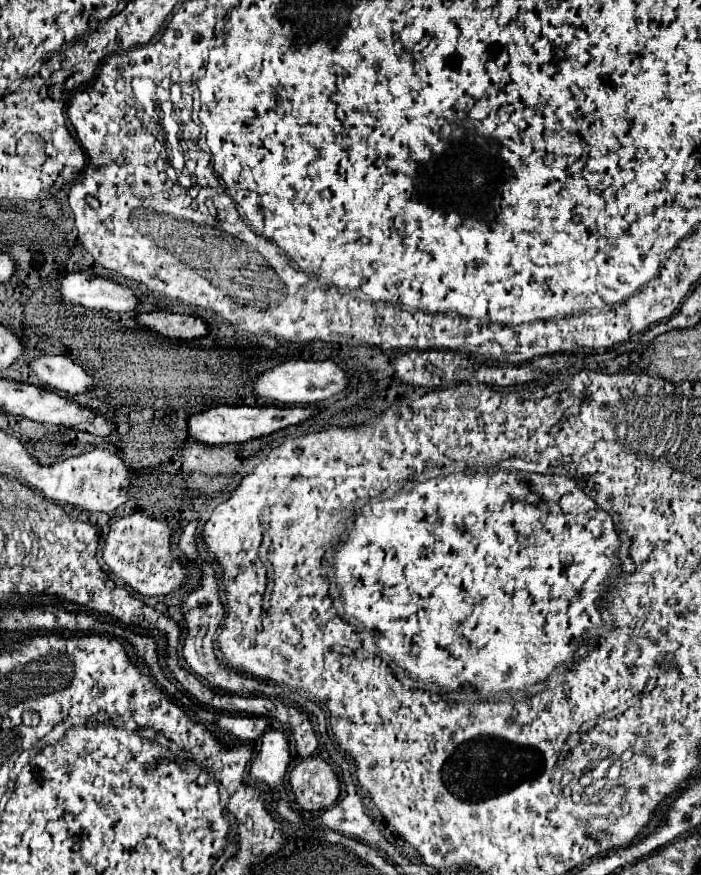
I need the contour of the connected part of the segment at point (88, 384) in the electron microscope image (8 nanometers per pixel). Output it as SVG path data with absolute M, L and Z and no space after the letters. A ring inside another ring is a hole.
M42 356L30 362L32 372L50 388L74 394L84 394L96 388L94 378L66 356Z

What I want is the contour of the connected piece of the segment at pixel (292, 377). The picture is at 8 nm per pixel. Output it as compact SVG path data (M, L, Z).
M290 360L268 369L252 382L258 396L270 396L278 404L318 404L330 396L336 396L348 386L348 374L332 360L304 362Z

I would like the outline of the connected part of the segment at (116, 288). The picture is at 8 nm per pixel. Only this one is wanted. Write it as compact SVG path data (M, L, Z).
M72 272L60 278L60 296L66 302L82 304L92 310L130 312L138 306L138 298L130 288L90 272Z

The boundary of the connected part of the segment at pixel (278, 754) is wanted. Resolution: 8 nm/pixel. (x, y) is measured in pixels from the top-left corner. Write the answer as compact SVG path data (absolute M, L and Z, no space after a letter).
M266 730L262 734L260 750L256 752L256 758L250 768L250 776L260 778L268 786L276 786L280 780L284 780L286 768L292 760L290 754L290 742L284 730Z

